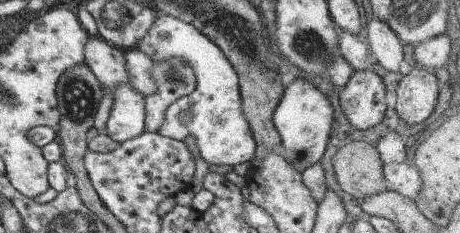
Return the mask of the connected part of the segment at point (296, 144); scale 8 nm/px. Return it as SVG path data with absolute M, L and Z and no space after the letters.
M296 79L284 90L273 115L273 124L281 137L281 152L293 170L302 174L320 162L332 128L332 112L328 98L305 79Z

